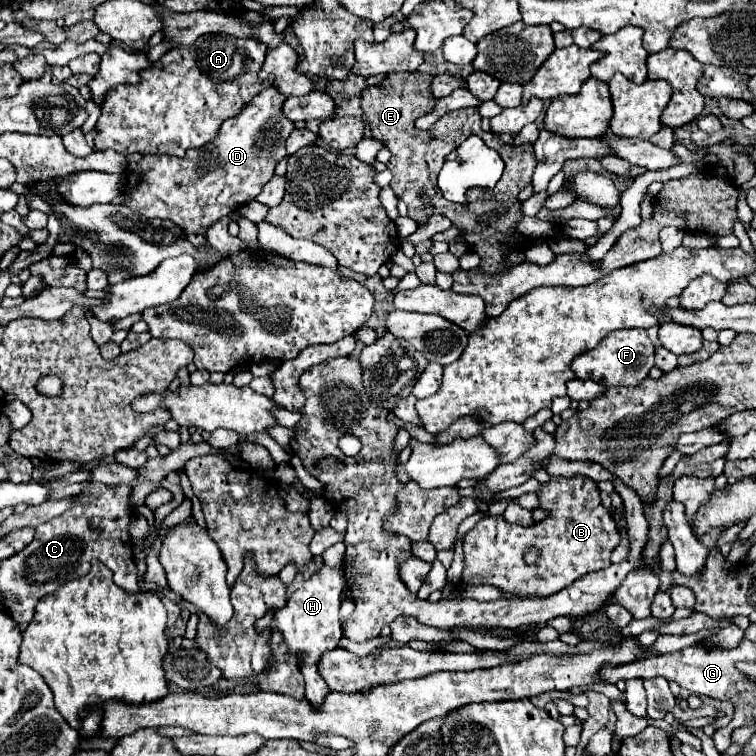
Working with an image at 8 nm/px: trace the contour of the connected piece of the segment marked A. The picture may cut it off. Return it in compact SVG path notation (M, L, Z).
M202 35L190 47L176 47L162 55L162 59L148 69L140 71L142 81L138 85L114 87L108 93L106 107L96 123L98 135L94 139L96 149L114 149L122 155L142 153L166 153L174 157L184 157L192 147L202 147L214 139L220 125L238 115L246 103L250 103L268 85L258 79L258 71L264 63L268 47L254 39L234 39L230 35Z

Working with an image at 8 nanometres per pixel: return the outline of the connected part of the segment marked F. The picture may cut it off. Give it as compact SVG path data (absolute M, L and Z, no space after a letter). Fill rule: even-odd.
M618 329L608 333L594 349L578 355L570 369L578 379L592 379L604 387L638 385L654 367L654 345L644 329Z

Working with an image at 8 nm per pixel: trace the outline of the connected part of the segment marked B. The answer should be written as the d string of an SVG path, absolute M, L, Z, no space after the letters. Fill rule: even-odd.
M554 477L550 483L546 483L542 487L542 491L538 493L540 497L540 507L546 509L550 513L550 517L542 523L534 523L530 527L520 527L520 525L510 525L506 523L502 517L484 517L476 523L476 527L472 531L466 533L464 537L464 583L486 583L486 585L494 585L500 587L506 593L516 593L522 597L546 597L546 595L554 595L556 591L568 587L570 583L576 581L576 577L582 577L586 573L592 571L600 571L612 565L610 555L616 549L618 541L620 541L620 533L616 529L614 517L610 515L610 511L602 505L600 499L600 491L596 489L596 483L592 479L586 477ZM536 549L538 551L538 559L534 565L526 565L524 563L524 553Z

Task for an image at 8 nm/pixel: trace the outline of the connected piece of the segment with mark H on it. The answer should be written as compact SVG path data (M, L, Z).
M322 565L322 569L318 569L312 577L308 577L304 581L304 585L294 591L286 605L276 609L272 615L272 627L280 629L284 635L286 645L290 647L290 651L300 655L302 661L302 675L306 679L306 699L310 699L310 703L314 707L322 705L326 695L330 693L326 681L320 677L318 673L318 659L322 657L324 651L336 649L338 641L342 639L342 627L340 627L340 591L344 589L346 579L344 579L344 569L342 567L328 567Z

